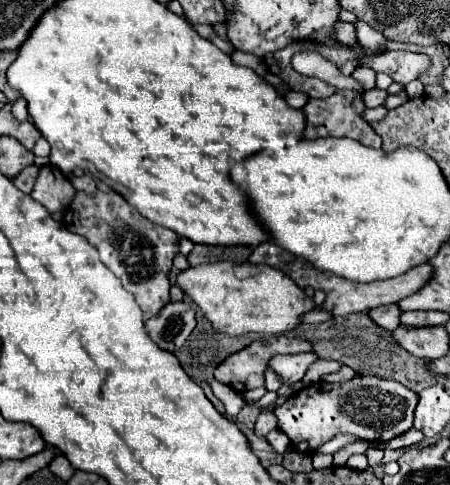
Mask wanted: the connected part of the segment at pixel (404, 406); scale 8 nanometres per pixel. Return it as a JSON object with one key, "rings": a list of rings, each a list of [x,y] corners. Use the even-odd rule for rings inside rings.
{"rings":[[[357,374],[347,382],[315,382],[301,388],[285,404],[275,408],[275,416],[279,418],[279,430],[287,434],[295,452],[311,456],[321,444],[341,432],[355,434],[367,442],[389,442],[401,436],[413,426],[417,400],[415,392],[395,380]]]}

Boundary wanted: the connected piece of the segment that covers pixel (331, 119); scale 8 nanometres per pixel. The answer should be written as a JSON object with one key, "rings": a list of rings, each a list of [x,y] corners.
{"rings":[[[337,90],[335,96],[325,100],[309,100],[303,108],[307,116],[307,128],[305,128],[305,140],[317,140],[317,138],[351,138],[357,140],[363,146],[369,148],[381,148],[381,140],[375,134],[375,130],[361,118],[361,112],[365,110],[365,104],[361,102],[361,94],[353,90]]]}

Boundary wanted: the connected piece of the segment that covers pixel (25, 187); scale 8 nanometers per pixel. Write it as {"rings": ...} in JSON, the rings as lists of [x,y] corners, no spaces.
{"rings":[[[33,164],[33,166],[29,166],[29,168],[25,168],[13,182],[15,182],[15,186],[21,190],[21,192],[25,192],[25,194],[29,194],[31,190],[33,190],[33,184],[35,184],[35,180],[37,180],[37,172],[39,172],[39,168]]]}

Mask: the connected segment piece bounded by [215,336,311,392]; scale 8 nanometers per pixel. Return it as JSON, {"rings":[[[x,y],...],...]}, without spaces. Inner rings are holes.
{"rings":[[[267,338],[227,356],[215,368],[215,380],[227,384],[235,392],[265,386],[265,366],[277,354],[309,352],[311,344],[299,338]]]}

